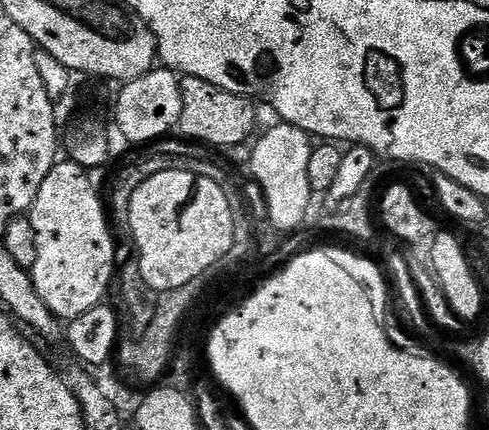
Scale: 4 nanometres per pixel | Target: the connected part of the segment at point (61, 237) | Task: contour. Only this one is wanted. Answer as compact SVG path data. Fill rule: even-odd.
M63 160L44 179L44 187L40 187L40 195L28 214L32 231L36 231L34 286L40 299L60 319L79 317L84 311L103 304L102 296L114 273L114 241L90 177L81 166Z

